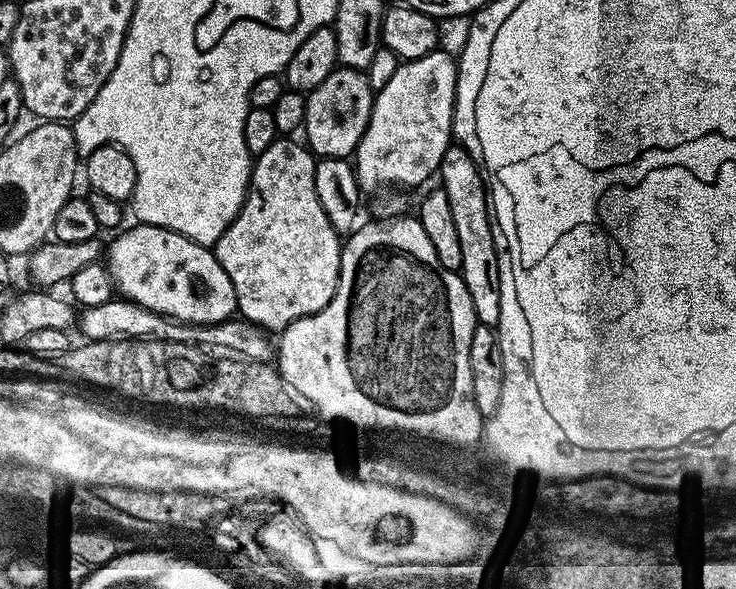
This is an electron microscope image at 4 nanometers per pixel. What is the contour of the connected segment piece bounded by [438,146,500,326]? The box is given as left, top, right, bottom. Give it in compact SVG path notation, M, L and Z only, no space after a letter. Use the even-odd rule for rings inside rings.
M449 146L440 163L438 180L444 193L450 198L454 226L458 229L458 242L462 245L462 266L459 273L464 278L470 302L474 302L477 321L495 326L500 320L500 275L492 233L494 221L490 215L490 197L486 191L485 177L480 174L465 148Z

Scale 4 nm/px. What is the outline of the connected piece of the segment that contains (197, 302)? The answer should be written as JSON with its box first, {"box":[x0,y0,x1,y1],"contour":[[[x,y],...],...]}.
{"box":[106,222,237,324],"contour":[[[139,222],[133,225],[133,228],[125,227],[116,234],[121,236],[114,237],[112,245],[109,248],[107,245],[106,248],[106,267],[112,275],[115,291],[123,299],[138,306],[146,306],[148,310],[154,310],[163,316],[183,320],[185,324],[220,324],[223,320],[233,319],[237,311],[236,291],[211,247],[194,242],[169,228]]]}

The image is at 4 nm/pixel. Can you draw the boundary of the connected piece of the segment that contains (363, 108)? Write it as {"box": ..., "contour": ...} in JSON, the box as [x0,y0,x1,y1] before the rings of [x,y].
{"box":[302,67,374,158],"contour":[[[337,67],[336,71],[328,75],[326,82],[319,84],[313,92],[307,93],[306,99],[308,105],[306,106],[302,132],[303,135],[308,135],[307,147],[320,158],[326,156],[351,157],[370,122],[370,114],[372,113],[374,89],[368,85],[367,75],[355,68]]]}

